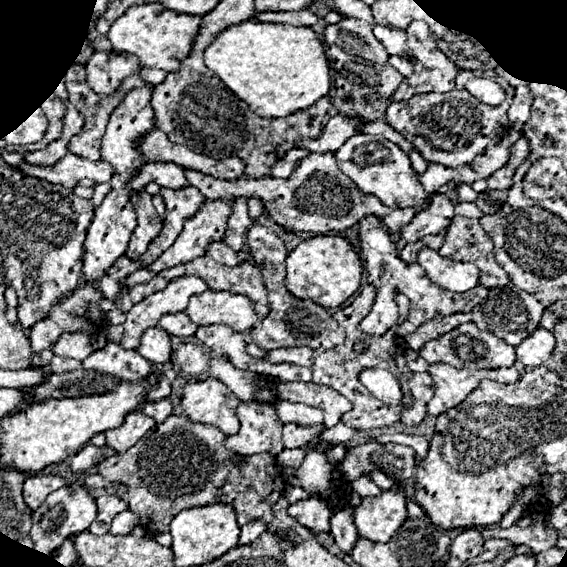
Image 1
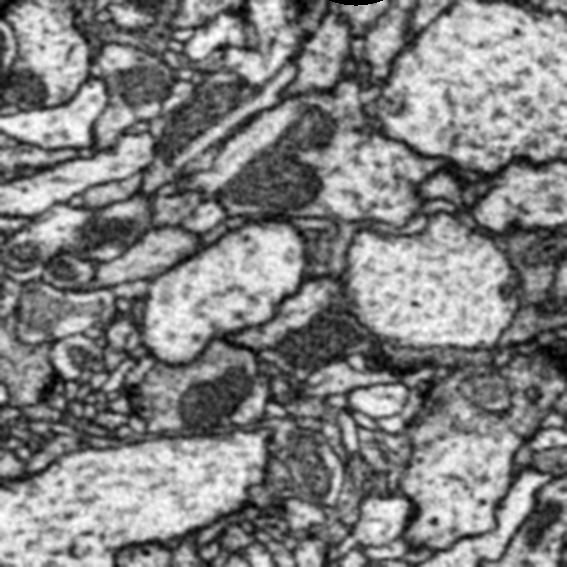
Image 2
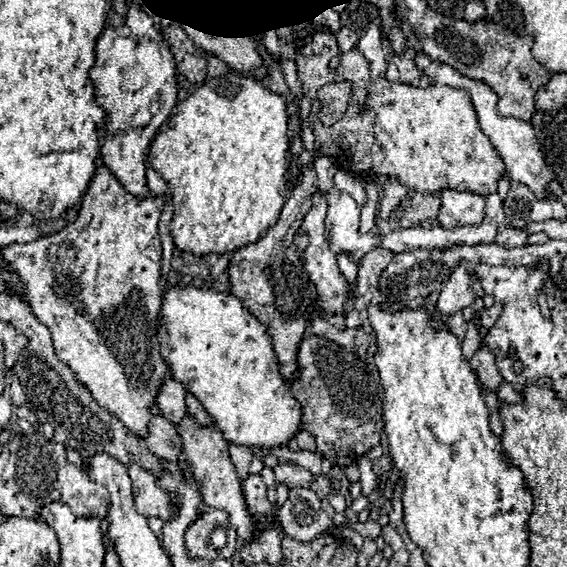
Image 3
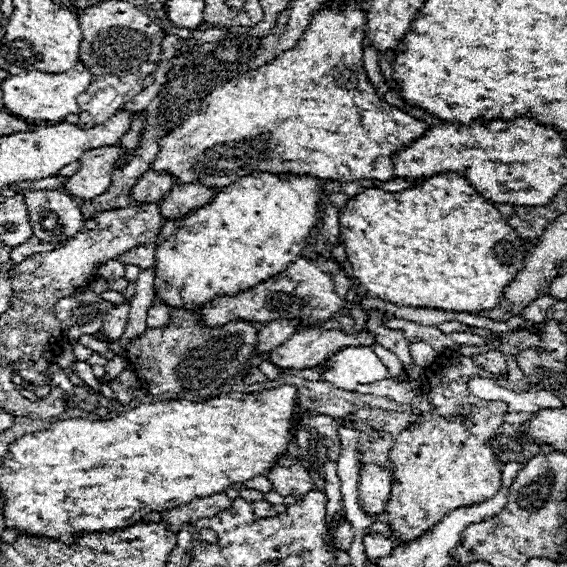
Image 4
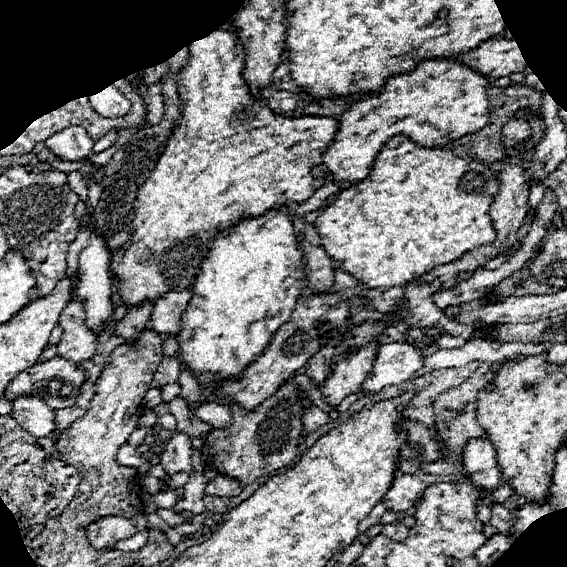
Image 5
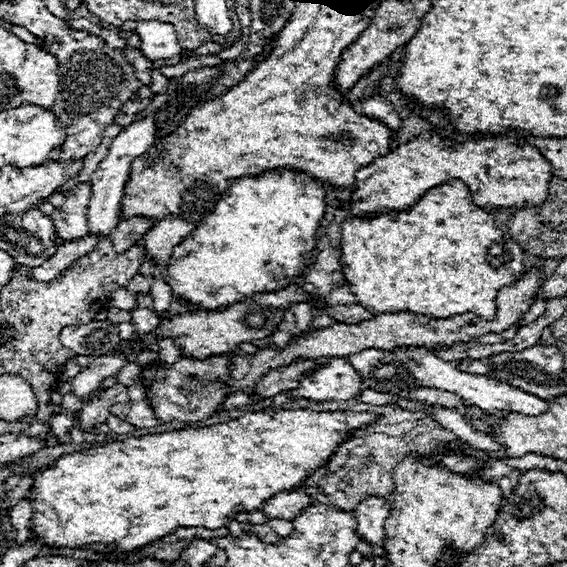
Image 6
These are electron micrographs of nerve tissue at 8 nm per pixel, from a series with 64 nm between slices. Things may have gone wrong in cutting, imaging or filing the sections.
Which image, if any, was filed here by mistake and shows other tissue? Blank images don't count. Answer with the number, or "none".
1

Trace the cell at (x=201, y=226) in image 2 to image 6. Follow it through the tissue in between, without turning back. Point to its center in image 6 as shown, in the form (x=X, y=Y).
(x=160, y=241)

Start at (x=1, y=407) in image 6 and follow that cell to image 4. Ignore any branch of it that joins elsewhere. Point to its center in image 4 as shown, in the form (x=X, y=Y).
(x=30, y=374)

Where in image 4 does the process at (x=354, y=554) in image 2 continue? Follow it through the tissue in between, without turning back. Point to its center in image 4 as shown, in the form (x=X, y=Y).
(x=343, y=537)

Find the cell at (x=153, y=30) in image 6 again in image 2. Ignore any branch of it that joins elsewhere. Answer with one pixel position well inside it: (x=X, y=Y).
(x=225, y=30)

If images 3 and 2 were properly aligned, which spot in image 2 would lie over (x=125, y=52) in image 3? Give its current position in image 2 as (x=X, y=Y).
(x=548, y=190)

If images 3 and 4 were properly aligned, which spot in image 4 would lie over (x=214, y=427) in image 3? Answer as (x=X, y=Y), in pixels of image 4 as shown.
(x=168, y=229)

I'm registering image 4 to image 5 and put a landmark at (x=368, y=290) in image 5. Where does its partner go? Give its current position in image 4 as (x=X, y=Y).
(x=359, y=289)

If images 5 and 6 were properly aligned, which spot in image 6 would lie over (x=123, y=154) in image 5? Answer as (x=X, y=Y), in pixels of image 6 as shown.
(x=203, y=69)

